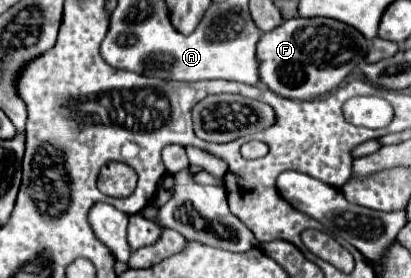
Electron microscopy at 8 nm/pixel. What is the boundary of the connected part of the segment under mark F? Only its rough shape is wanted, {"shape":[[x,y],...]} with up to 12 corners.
{"shape":[[287,19],[257,41],[259,81],[311,101],[363,61],[335,19]]}

